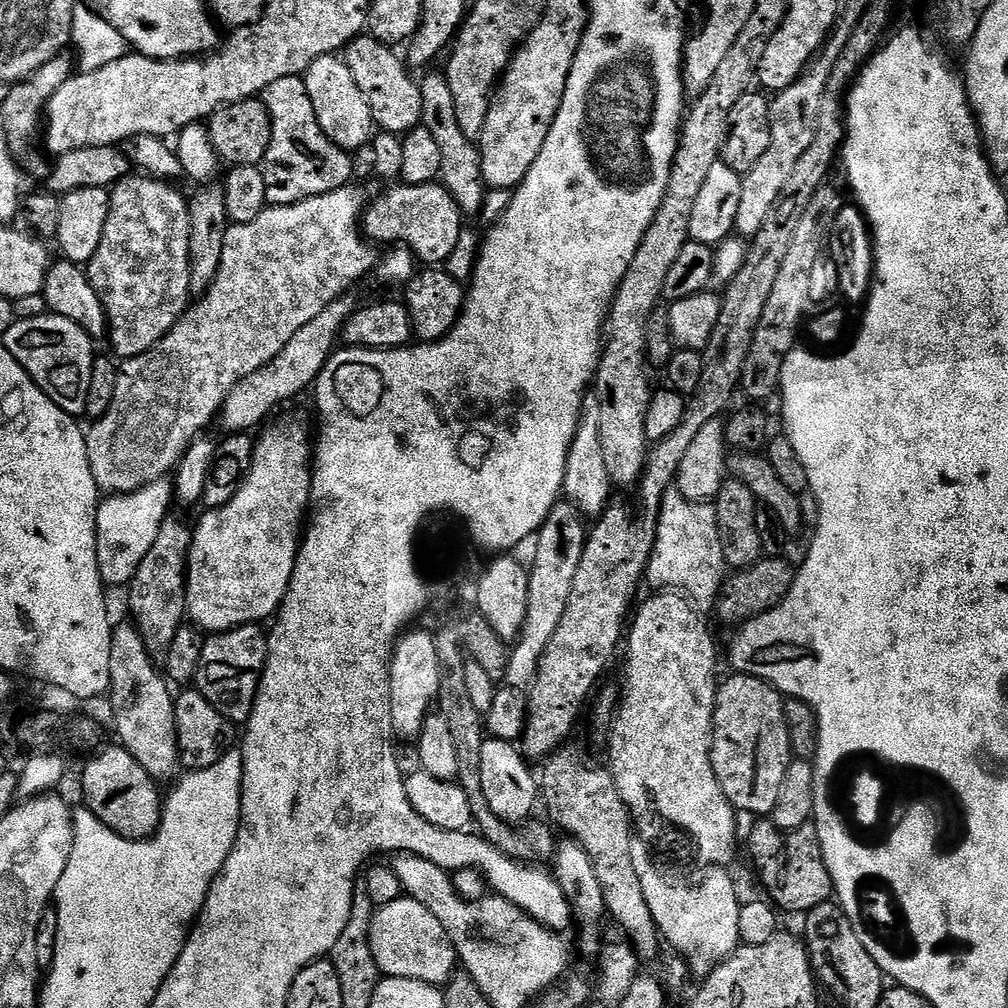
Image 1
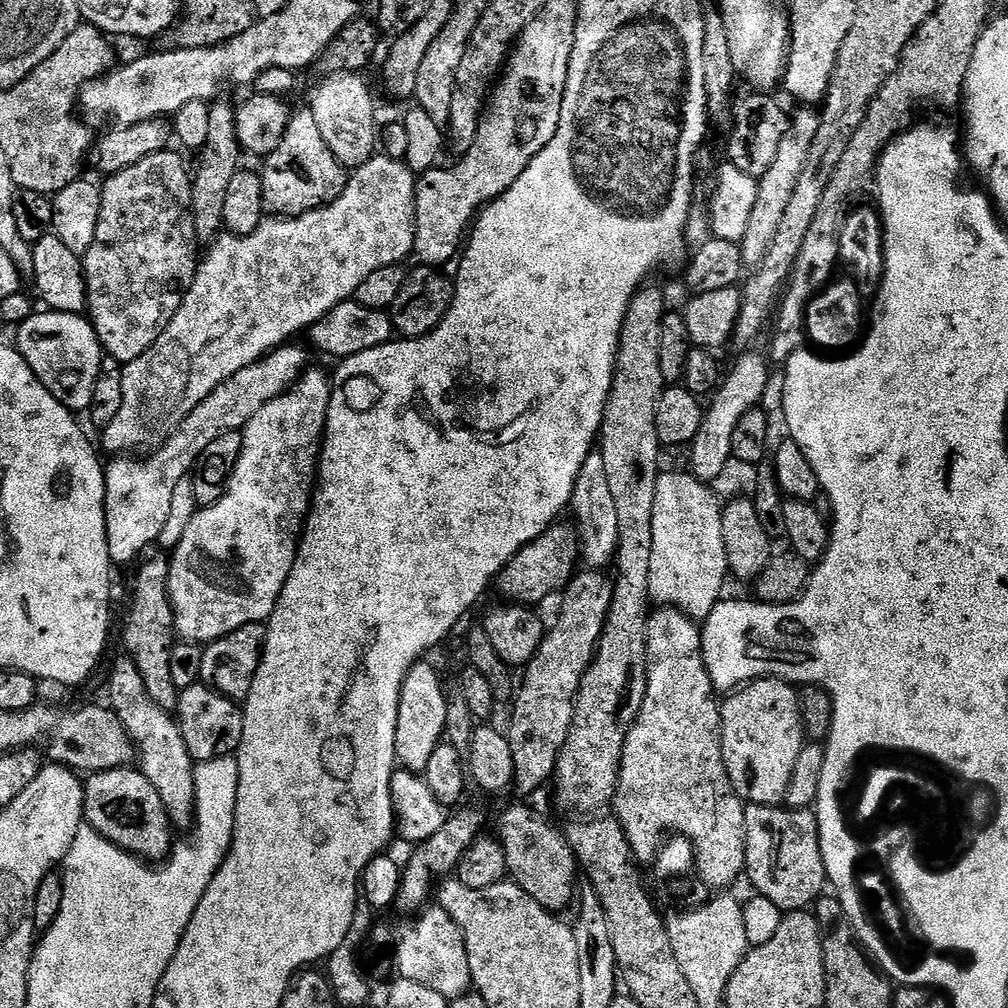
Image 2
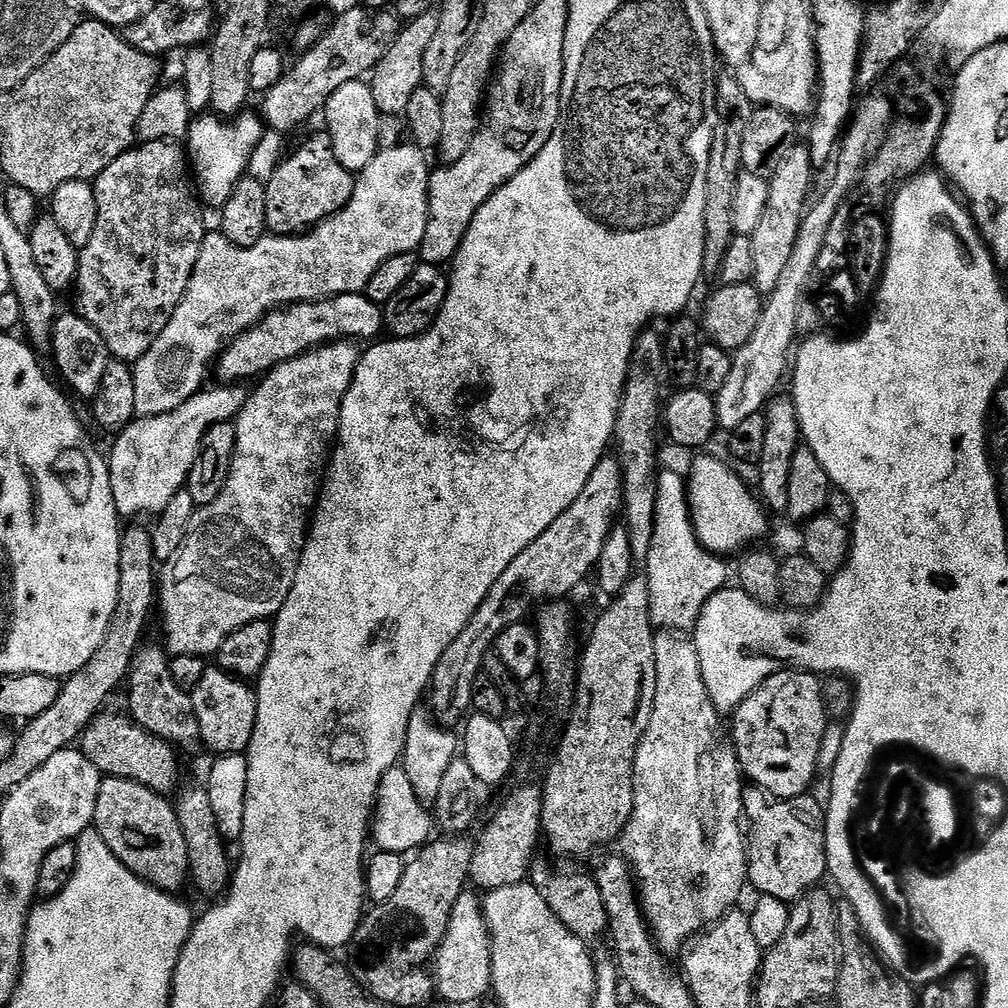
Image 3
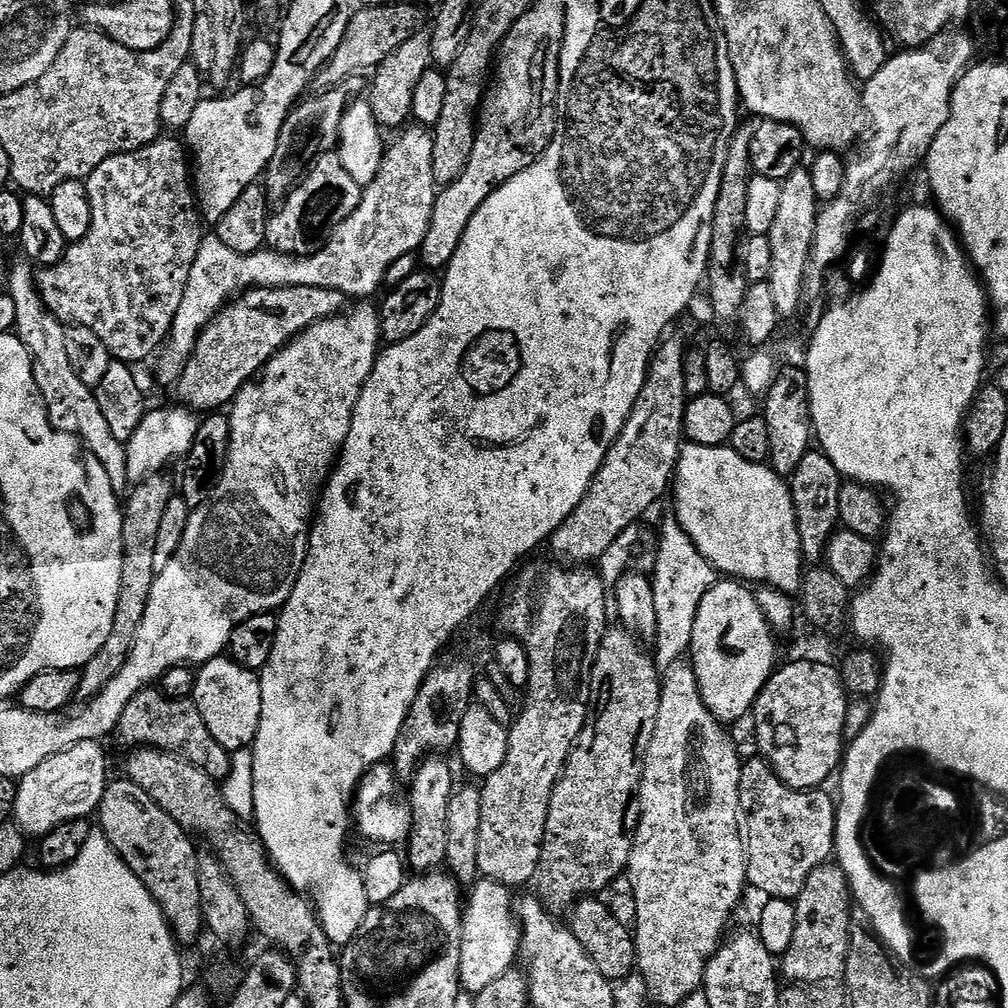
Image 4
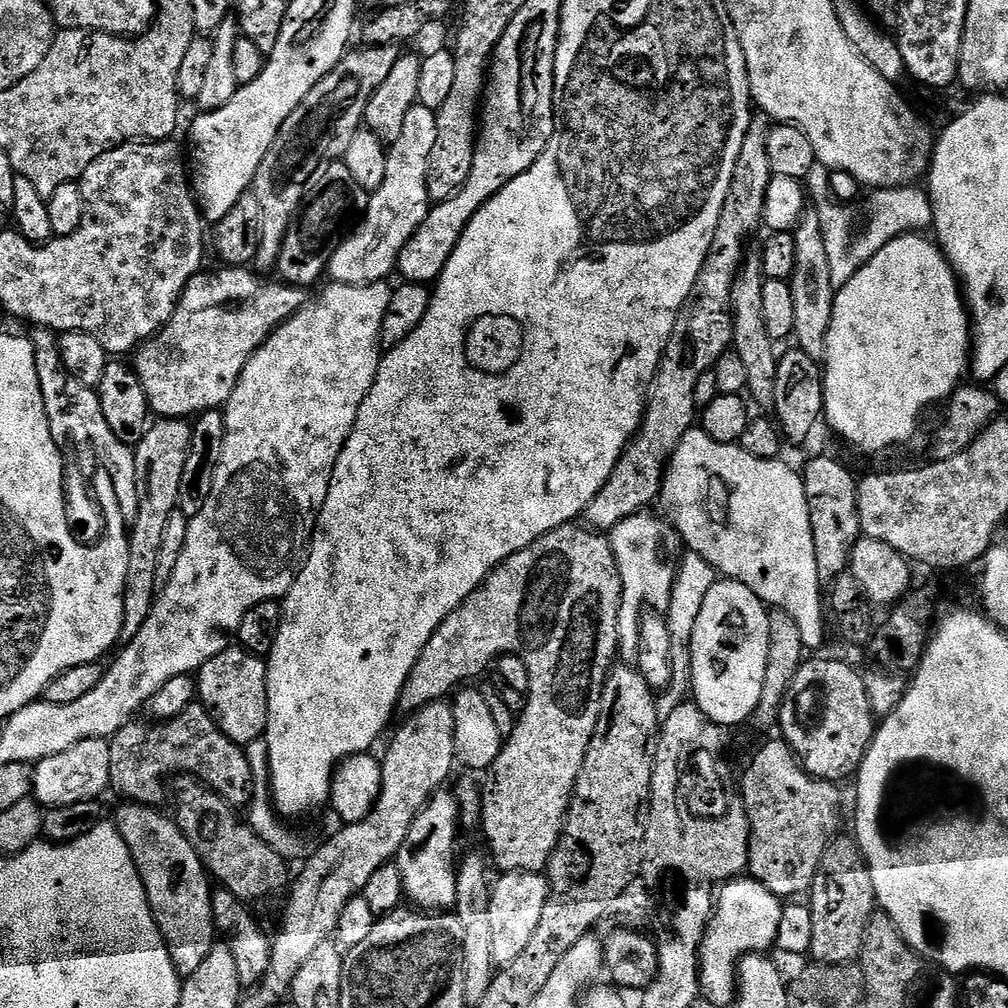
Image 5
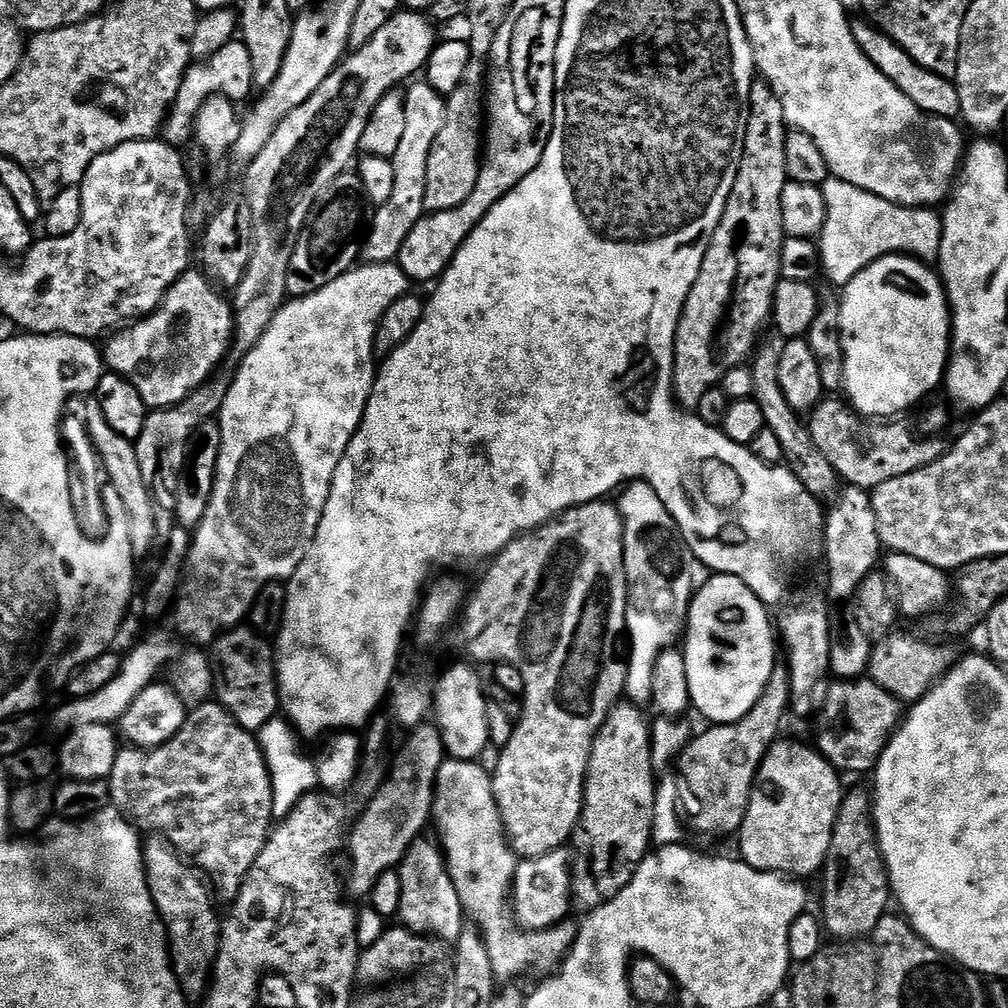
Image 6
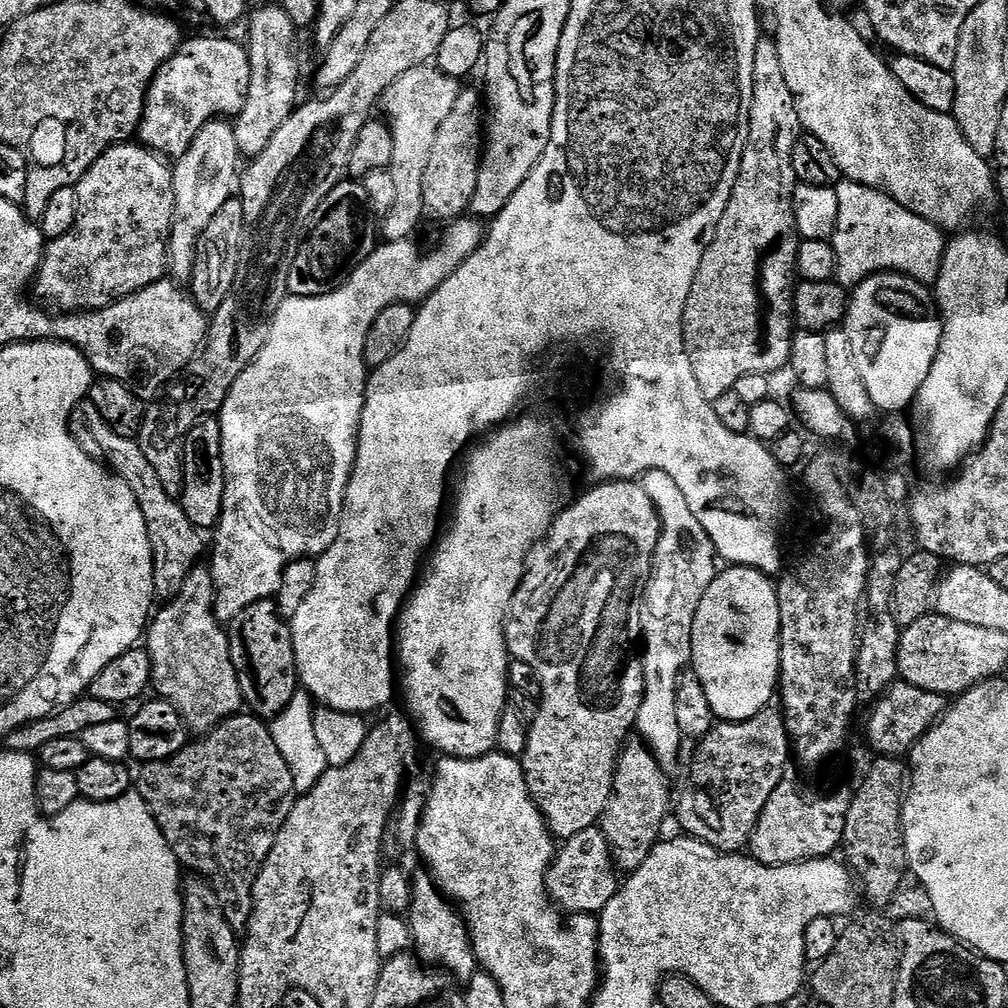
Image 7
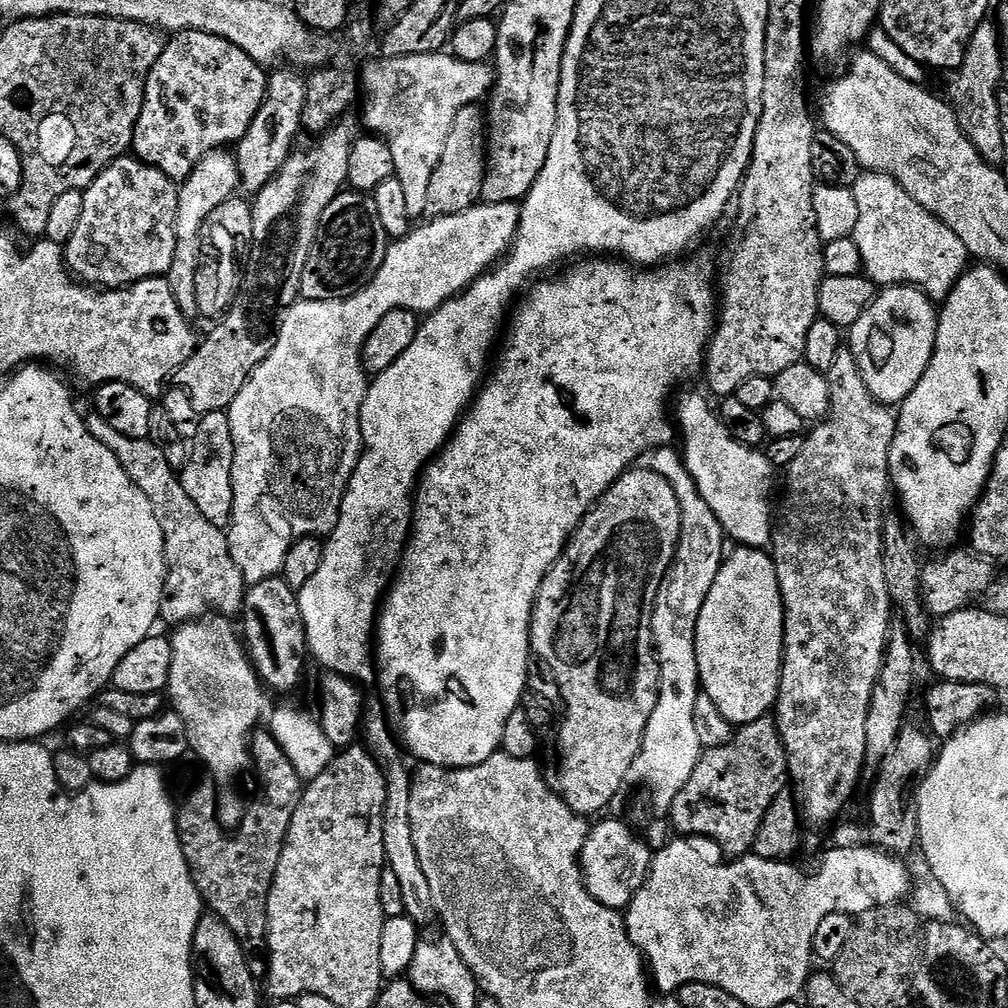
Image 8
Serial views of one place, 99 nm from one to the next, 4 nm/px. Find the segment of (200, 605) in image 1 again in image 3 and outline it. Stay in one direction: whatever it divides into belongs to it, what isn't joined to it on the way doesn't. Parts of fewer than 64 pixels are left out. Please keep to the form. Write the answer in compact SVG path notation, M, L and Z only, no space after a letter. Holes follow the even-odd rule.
M337 340L335 344L323 344L320 348L303 352L298 358L290 358L290 362L282 362L276 368L271 368L257 383L261 384L256 389L254 387L251 389L246 406L234 421L236 449L234 450L234 462L230 466L230 474L226 478L226 486L222 486L222 494L218 494L218 498L214 498L214 502L210 502L205 508L195 509L181 545L178 546L172 560L163 565L162 575L158 580L158 616L164 619L162 644L169 657L182 654L211 657L222 646L222 642L226 642L226 638L230 634L234 634L234 630L246 626L246 622L275 617L286 602L286 598L290 594L290 586L294 586L294 574L300 565L304 541L308 539L310 517L315 509L322 481L326 475L330 453L336 443L336 431L340 428L342 398L346 398L346 390L352 384L361 355L361 349L355 343L346 340Z

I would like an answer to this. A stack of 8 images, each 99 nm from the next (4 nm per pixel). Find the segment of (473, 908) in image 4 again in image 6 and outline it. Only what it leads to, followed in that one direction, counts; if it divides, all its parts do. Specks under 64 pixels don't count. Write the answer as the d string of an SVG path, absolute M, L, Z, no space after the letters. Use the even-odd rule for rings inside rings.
M569 849L556 851L535 858L523 859L516 868L514 881L514 911L516 919L529 930L551 928L563 921L568 907L574 904L574 867L568 857Z

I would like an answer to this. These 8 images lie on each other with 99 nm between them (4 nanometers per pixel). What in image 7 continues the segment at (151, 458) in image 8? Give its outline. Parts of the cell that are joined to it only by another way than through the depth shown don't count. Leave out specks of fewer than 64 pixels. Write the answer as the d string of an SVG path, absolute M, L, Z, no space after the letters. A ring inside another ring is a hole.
M90 402L85 405L84 411L86 412L86 422L90 428L90 434L94 441L106 452L110 462L111 469L124 480L131 490L135 494L136 501L139 503L139 508L143 512L143 516L146 518L147 530L150 534L150 540L152 544L152 557L155 562L155 588L157 595L164 599L171 599L175 595L177 589L180 588L181 583L188 576L195 566L199 563L198 558L206 552L206 544L204 548L204 542L202 540L203 533L196 529L192 522L189 520L189 516L185 514L184 508L180 502L174 497L170 496L166 490L165 481L160 476L156 480L152 480L152 472L157 468L157 465L153 462L153 459L149 458L147 449L138 444L138 440L133 437L124 436L118 434L116 430L108 422L106 418L102 417L102 414L95 409L94 405Z

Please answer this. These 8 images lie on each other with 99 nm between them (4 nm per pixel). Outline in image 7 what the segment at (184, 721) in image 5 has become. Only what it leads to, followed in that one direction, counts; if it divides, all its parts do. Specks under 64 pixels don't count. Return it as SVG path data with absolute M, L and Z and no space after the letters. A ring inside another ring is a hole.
M237 714L226 718L217 728L211 732L193 739L178 754L174 754L165 760L149 760L143 765L144 768L138 772L138 791L148 804L148 809L154 814L162 834L168 840L168 845L174 850L177 860L185 869L193 868L195 875L200 878L207 878L212 886L212 891L216 893L220 900L222 910L230 922L230 926L237 930L247 929L250 918L252 917L252 891L254 882L260 873L260 866L266 862L270 850L274 850L274 842L290 814L290 810L296 805L298 795L295 788L294 774L291 773L291 767L287 764L282 750L279 749L278 743L272 737L272 729L261 717L255 714Z

